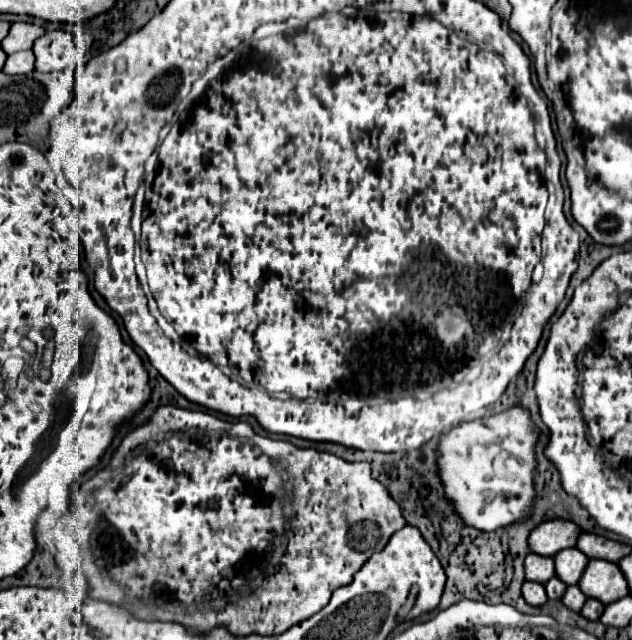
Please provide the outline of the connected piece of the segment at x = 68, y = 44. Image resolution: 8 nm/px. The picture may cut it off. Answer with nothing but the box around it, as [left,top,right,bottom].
[33,29,75,73]

